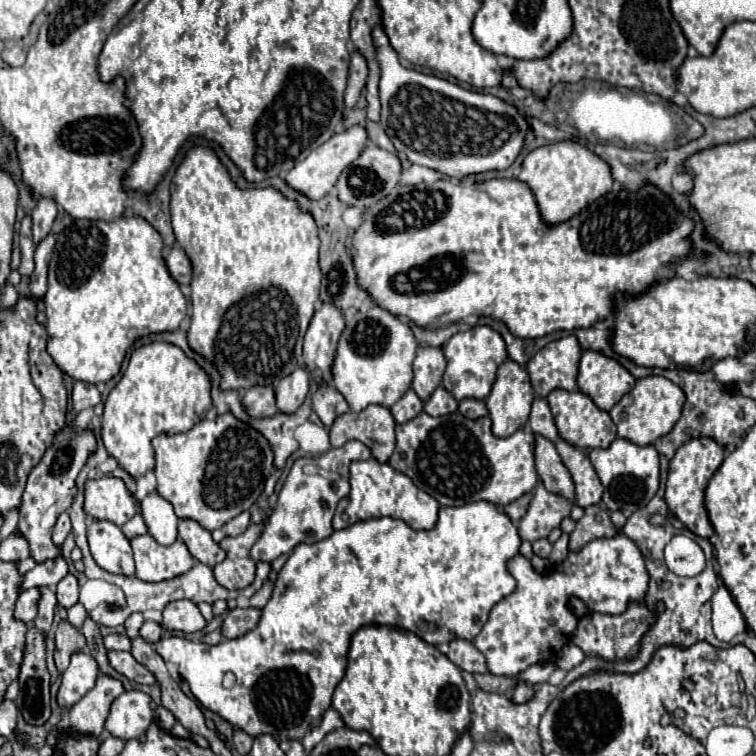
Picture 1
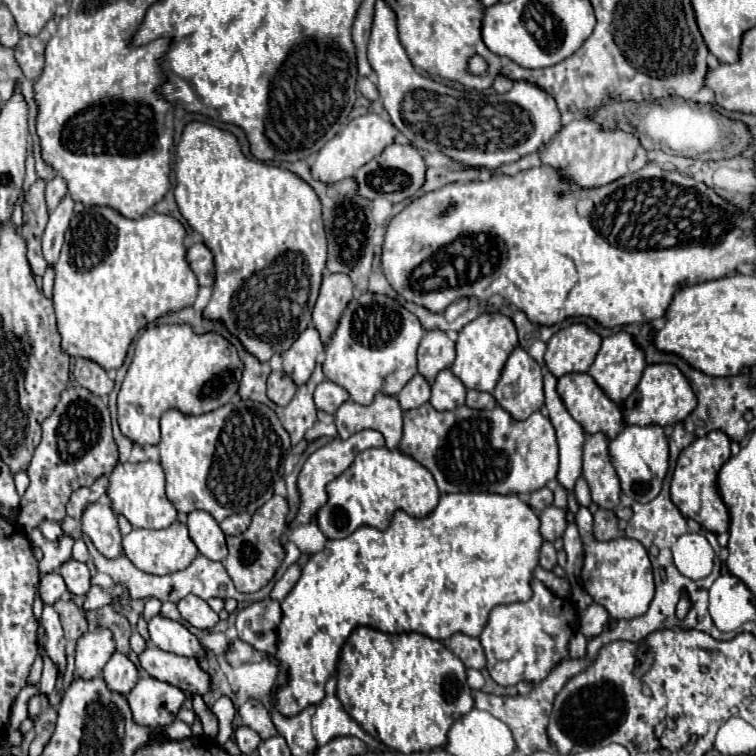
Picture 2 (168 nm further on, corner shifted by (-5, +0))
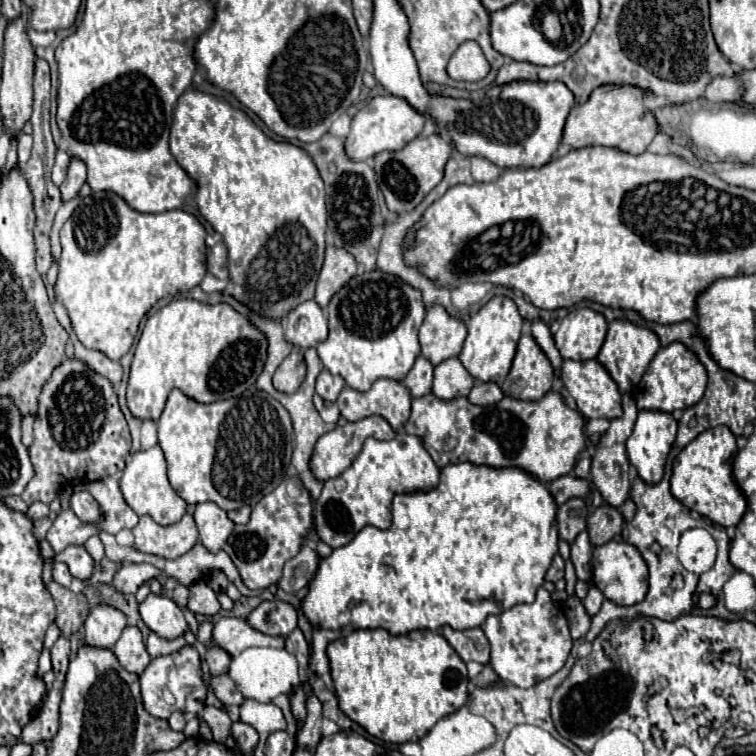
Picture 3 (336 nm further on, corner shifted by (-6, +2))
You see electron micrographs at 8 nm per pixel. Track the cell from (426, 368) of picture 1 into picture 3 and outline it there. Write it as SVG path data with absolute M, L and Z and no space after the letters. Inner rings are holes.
M431 306L427 318L419 328L421 354L437 366L447 358L455 358L465 342L467 328L461 320L451 318L443 306Z

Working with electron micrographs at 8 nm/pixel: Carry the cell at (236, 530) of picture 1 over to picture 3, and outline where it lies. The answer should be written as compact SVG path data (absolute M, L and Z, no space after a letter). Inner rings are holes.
M243 506L243 508L239 508L239 510L231 510L227 516L229 516L235 524L247 524L247 522L249 522L249 516L251 516L251 508L249 508L249 506Z

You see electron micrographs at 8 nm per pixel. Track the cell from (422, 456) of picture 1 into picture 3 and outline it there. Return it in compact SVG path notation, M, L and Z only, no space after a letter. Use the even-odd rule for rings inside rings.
M547 392L541 400L525 402L505 396L495 406L475 406L467 398L451 402L437 400L433 394L415 398L405 432L419 436L425 450L443 468L447 464L471 462L475 466L521 468L539 482L553 482L573 470L575 458L585 450L585 418L565 404L559 392Z

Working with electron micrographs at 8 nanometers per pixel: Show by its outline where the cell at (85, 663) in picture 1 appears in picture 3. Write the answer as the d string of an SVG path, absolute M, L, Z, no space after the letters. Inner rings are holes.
M97 606L85 620L85 644L97 648L113 648L125 630L125 614L113 606Z

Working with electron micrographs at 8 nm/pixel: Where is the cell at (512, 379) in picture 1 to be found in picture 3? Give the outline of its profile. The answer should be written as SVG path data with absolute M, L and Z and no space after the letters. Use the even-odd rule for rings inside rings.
M521 336L509 376L501 390L519 400L539 400L553 384L553 368L531 336Z

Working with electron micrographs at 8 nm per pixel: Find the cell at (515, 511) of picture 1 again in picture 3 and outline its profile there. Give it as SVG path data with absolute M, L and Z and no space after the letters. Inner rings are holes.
M561 476L553 482L549 482L549 490L551 490L551 496L555 498L557 506L561 506L563 502L567 502L573 496L585 498L591 492L587 480L579 480L579 478L573 478L573 476ZM561 492L563 492L563 502L561 502Z

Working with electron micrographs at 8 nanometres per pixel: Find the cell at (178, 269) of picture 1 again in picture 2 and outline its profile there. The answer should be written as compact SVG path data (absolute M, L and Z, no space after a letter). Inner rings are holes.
M194 244L188 248L188 264L194 270L200 286L214 284L214 254L206 244Z

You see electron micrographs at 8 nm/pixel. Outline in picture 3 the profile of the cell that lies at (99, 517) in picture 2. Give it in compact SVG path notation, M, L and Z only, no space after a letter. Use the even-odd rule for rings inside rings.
M75 492L69 500L71 510L77 514L81 522L99 522L99 504L91 498L89 492Z

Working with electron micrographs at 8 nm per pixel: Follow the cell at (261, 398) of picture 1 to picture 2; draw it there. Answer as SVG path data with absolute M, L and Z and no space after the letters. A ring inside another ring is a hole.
M272 372L268 376L268 396L274 404L288 404L296 394L296 384L284 372Z

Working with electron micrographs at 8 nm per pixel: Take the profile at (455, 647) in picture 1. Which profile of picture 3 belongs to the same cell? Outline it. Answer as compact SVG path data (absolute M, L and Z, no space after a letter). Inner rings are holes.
M445 626L443 636L453 646L453 650L463 658L463 662L471 662L471 660L479 664L489 662L489 642L481 628L453 630L451 626Z

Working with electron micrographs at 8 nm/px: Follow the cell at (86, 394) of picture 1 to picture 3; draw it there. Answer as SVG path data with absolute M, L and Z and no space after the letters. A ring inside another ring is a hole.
M75 340L75 358L79 358L85 366L89 366L91 370L95 370L97 374L105 376L113 386L117 386L121 382L121 364L119 362L113 362L109 360L105 354L101 354L99 350L89 350L85 346L81 346L77 340Z

